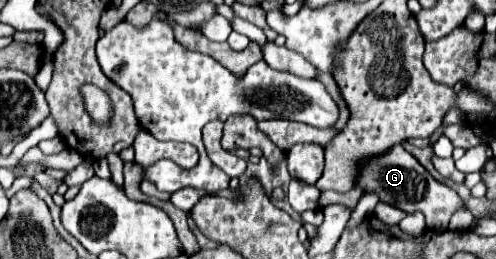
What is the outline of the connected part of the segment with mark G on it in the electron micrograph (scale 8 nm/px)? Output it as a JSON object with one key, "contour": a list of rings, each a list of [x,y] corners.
{"contour":[[[400,144],[384,152],[384,156],[376,156],[376,160],[368,160],[368,164],[360,168],[360,180],[356,180],[356,188],[360,188],[364,194],[374,192],[380,202],[398,206],[408,214],[422,212],[426,216],[426,226],[430,230],[440,230],[440,232],[448,228],[452,212],[462,206],[460,196],[452,188],[436,182],[428,174],[428,170],[420,166],[420,162],[412,154],[408,154]]]}

